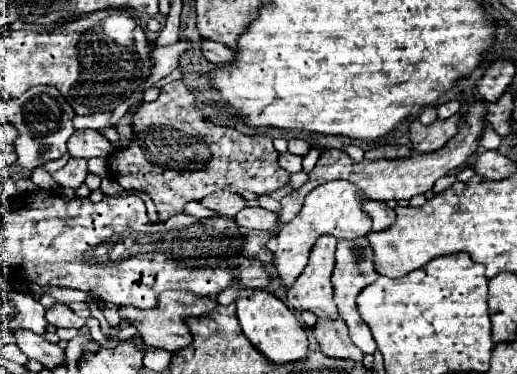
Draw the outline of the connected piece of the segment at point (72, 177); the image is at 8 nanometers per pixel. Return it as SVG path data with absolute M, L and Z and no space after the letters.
M70 158L68 164L66 164L62 170L58 170L58 172L52 174L52 178L54 178L60 186L76 190L76 188L80 188L80 186L84 184L86 174L88 174L88 170L86 170L86 160L82 160L82 158Z

